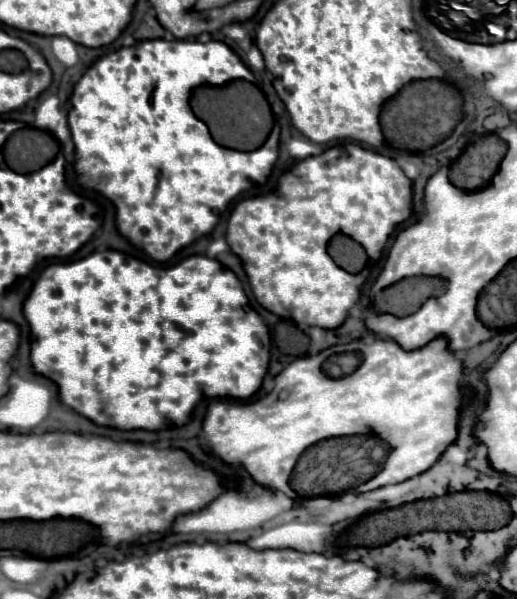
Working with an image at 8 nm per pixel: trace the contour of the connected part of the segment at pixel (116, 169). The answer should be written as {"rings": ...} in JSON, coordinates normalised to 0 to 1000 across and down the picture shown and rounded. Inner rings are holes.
{"rings":[[[338,65],[331,70],[323,67],[273,67],[261,77],[250,80],[230,80],[222,87],[215,87],[211,93],[195,97],[188,107],[180,107],[157,130],[153,137],[141,144],[141,180],[130,190],[130,204],[133,204],[133,217],[137,217],[137,230],[145,240],[145,287],[149,287],[149,301],[157,311],[199,324],[219,344],[222,344],[222,374],[234,394],[242,394],[261,414],[277,417],[280,424],[288,424],[300,437],[321,437],[354,411],[369,407],[373,401],[381,401],[393,391],[404,391],[424,359],[433,354],[447,334],[466,324],[470,317],[482,317],[489,307],[505,307],[516,301],[536,260],[528,260],[528,234],[520,234],[520,240],[513,240],[513,247],[497,247],[497,254],[443,254],[443,247],[420,247],[420,240],[412,240],[412,234],[404,234],[404,217],[397,214],[397,207],[389,207],[389,200],[377,197],[377,192],[368,179],[366,165],[369,150],[391,142],[431,142],[453,132],[493,134],[493,127],[485,124],[485,117],[466,104],[462,93],[455,93],[455,87],[420,67],[389,72],[383,68],[362,68]],[[319,307],[327,307],[327,314],[342,314],[342,337],[327,337],[319,331]]]}

